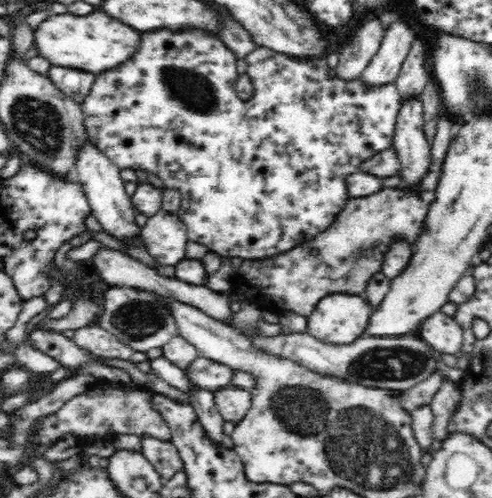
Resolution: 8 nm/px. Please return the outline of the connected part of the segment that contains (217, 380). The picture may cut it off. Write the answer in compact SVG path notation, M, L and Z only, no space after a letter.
M199 356L185 368L187 377L200 390L218 392L222 387L231 384L233 370L206 357Z

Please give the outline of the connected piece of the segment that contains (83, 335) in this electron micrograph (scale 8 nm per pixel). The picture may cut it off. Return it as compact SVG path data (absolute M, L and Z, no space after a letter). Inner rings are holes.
M96 321L74 331L76 345L90 351L97 357L131 360L134 349L118 340L114 334L104 330Z

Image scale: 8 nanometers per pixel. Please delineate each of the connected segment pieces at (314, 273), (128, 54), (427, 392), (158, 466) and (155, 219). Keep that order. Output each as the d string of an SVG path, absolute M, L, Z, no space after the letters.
M384 188L370 196L349 198L347 204L338 213L335 220L326 230L320 231L314 238L305 240L303 245L278 254L276 257L256 261L245 260L240 267L234 269L231 284L232 290L238 290L245 296L245 301L254 303L261 310L271 310L275 314L292 311L302 316L312 314L317 302L328 293L360 294L367 288L368 282L376 272L381 272L385 255L389 252L392 242L408 242L412 252L416 251L416 238L424 232L430 202L426 202L417 192Z
M92 12L86 16L74 16L74 14L58 14L58 16L50 16L48 20L44 20L38 30L34 32L34 45L38 47L38 55L48 58L54 66L70 66L70 68L80 68L98 74L105 70L116 68L123 65L124 62L134 57L140 48L140 36L142 32L130 28L128 24L110 18L106 12Z
M436 370L428 378L408 387L408 390L399 392L401 394L399 401L405 412L411 413L412 410L416 410L420 406L429 406L435 394L440 390L440 386L444 384L445 377Z
M150 435L141 438L141 453L152 463L163 481L168 480L183 468L183 462L176 445Z
M160 209L141 228L143 245L156 263L162 266L178 265L186 259L186 225L176 213Z

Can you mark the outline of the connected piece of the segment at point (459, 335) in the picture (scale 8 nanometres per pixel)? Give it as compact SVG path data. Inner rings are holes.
M436 311L418 328L418 337L440 354L458 355L463 351L463 330L454 316L450 317L444 312Z

